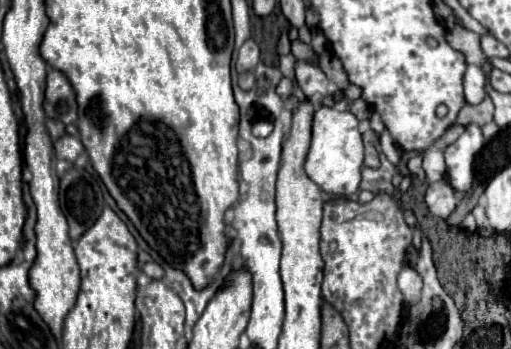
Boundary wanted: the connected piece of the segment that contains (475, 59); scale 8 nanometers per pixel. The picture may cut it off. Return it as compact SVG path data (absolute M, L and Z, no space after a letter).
M456 24L454 28L450 28L450 30L446 32L446 42L448 42L454 50L462 52L468 62L478 64L478 66L482 66L484 70L490 70L490 68L488 68L490 64L486 62L486 56L484 56L484 52L480 50L480 36L474 34L472 30Z

